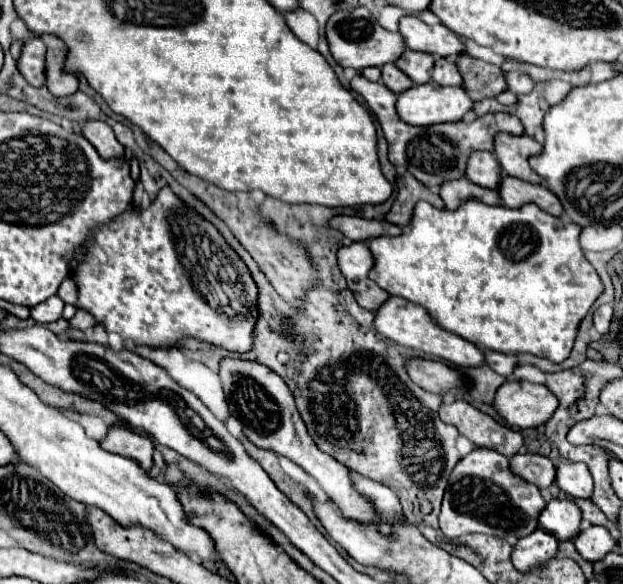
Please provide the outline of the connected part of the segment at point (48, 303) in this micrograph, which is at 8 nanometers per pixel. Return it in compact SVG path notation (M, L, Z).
M54 295L50 299L46 299L44 303L36 305L30 309L30 317L38 323L48 323L48 321L58 321L62 317L62 309L64 309L64 301Z

